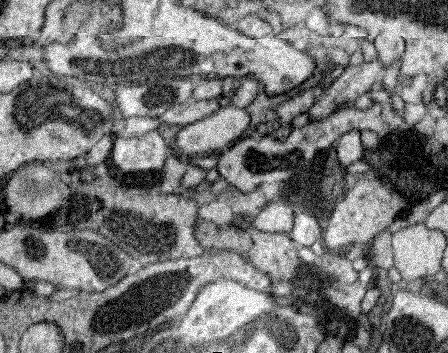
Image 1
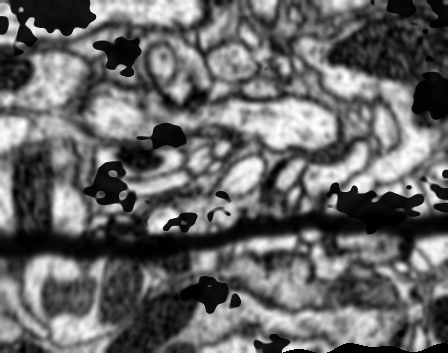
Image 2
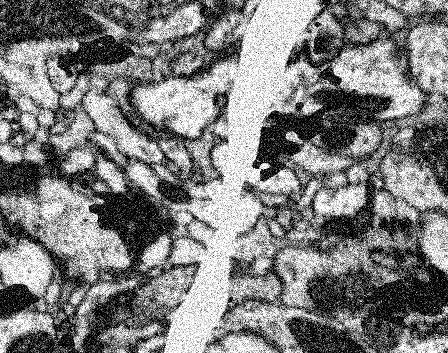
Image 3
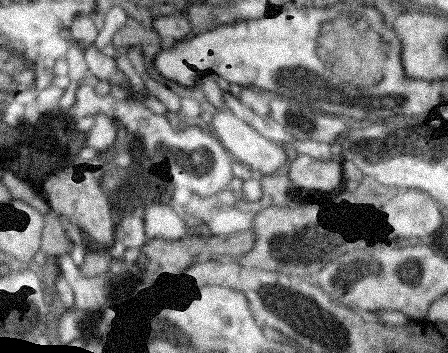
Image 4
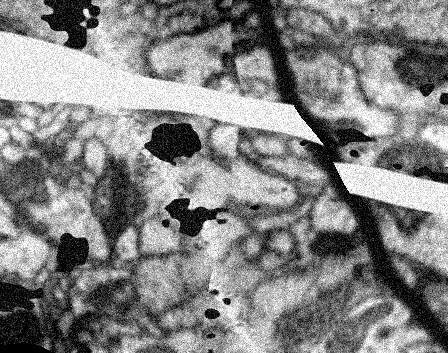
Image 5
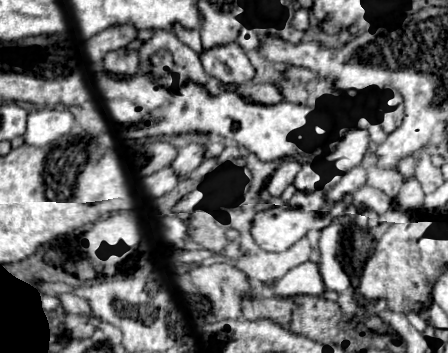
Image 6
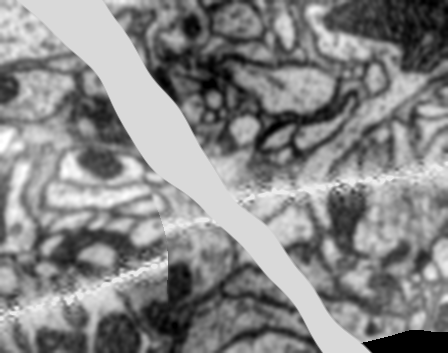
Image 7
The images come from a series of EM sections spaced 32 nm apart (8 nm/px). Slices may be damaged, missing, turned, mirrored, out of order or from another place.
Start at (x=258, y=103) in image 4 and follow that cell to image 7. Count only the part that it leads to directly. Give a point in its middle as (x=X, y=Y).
(x=191, y=111)

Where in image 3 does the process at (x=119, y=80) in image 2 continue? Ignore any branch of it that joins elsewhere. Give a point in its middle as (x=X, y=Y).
(x=363, y=33)

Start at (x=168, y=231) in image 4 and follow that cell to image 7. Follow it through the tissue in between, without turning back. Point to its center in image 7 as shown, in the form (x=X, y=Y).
(x=296, y=227)

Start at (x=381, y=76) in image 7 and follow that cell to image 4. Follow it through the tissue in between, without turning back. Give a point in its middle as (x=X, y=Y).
(x=83, y=31)

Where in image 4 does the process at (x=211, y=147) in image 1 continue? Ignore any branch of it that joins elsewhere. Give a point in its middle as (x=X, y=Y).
(x=245, y=146)

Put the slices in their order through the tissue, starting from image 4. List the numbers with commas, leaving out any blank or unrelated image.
4, 1, 5, 3, 6, 2, 7

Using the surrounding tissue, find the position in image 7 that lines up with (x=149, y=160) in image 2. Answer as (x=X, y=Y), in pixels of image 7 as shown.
(x=115, y=167)

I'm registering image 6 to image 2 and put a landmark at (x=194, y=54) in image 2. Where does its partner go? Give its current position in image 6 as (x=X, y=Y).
(x=193, y=57)

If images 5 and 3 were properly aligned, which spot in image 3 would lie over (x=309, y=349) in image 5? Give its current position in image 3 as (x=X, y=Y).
(x=347, y=320)

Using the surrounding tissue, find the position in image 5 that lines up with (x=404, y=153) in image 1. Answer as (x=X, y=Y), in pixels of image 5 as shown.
(x=40, y=160)

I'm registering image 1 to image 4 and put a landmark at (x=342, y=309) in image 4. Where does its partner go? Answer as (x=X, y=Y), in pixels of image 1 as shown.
(x=104, y=289)

